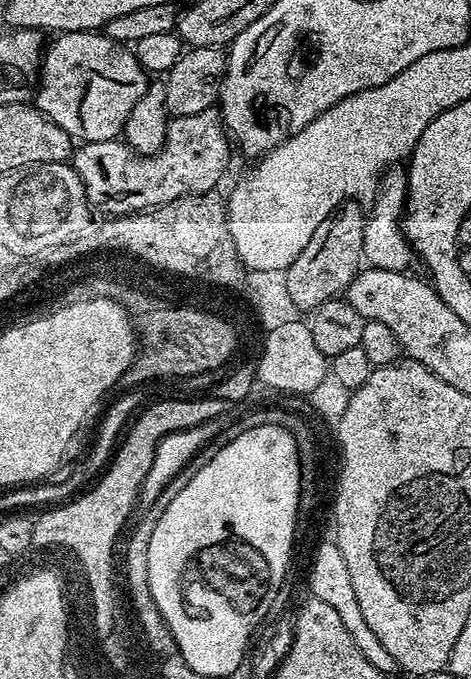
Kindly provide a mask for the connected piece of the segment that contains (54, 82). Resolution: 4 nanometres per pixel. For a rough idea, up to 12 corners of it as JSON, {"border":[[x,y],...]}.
{"border":[[100,30],[42,53],[35,107],[73,141],[117,139],[149,73]]}

